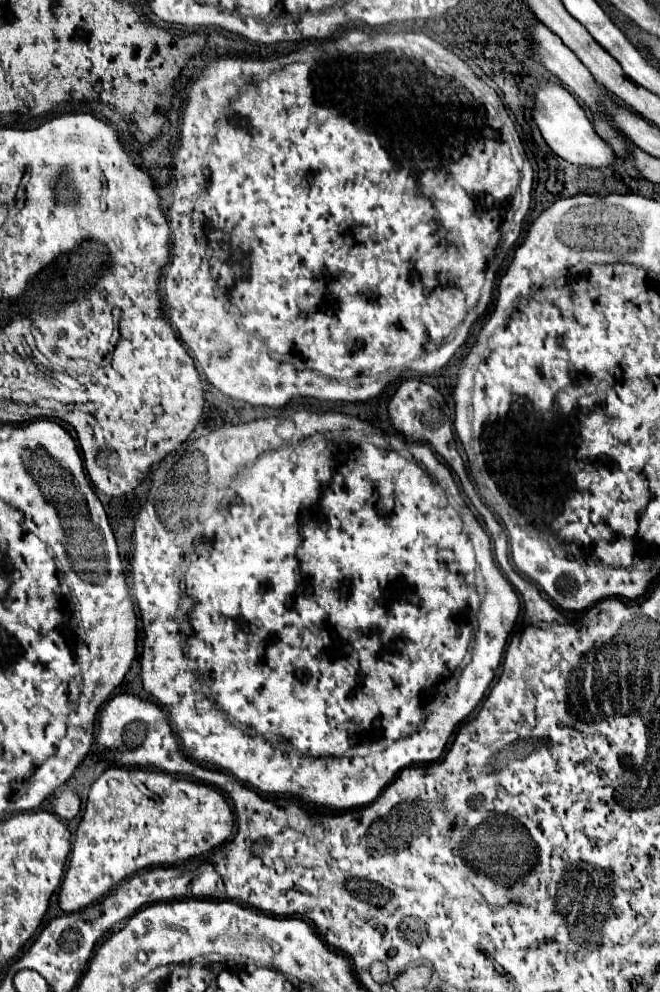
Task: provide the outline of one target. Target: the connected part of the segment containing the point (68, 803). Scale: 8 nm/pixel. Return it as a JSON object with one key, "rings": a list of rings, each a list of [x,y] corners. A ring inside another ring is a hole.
{"rings":[[[62,791],[56,799],[54,799],[54,809],[62,819],[72,819],[78,815],[80,811],[80,799],[74,791]]]}

